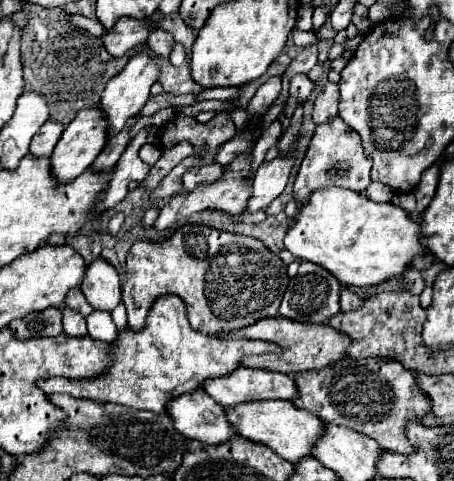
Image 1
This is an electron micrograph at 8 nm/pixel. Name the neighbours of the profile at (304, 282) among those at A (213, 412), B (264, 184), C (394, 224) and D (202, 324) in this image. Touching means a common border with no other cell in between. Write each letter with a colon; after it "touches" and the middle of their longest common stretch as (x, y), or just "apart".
A: apart
B: apart
C: touches (325, 269)
D: touches (283, 296)

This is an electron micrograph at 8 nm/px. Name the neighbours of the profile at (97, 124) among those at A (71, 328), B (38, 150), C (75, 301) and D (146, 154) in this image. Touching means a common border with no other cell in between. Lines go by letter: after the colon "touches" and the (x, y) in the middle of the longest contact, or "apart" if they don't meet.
A: apart
B: touches (57, 142)
C: apart
D: apart

